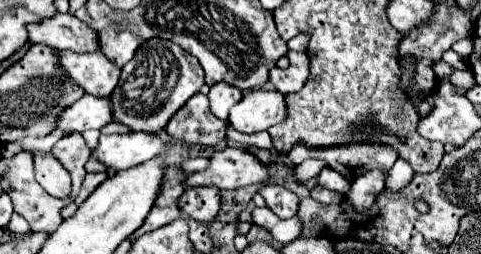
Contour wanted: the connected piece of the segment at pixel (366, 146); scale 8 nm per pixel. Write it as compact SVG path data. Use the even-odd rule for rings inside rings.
M368 141L338 147L308 147L298 143L288 153L288 159L294 165L300 165L308 157L326 161L328 167L340 171L348 181L354 181L360 173L366 173L374 167L384 167L388 171L398 159L398 153L394 153L394 149L388 145Z

